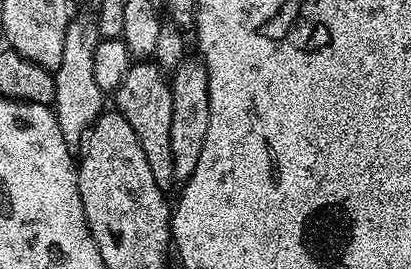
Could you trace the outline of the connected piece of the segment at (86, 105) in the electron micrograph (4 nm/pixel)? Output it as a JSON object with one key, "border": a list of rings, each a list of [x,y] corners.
{"border":[[[74,18],[63,41],[63,61],[53,71],[55,101],[51,106],[57,113],[59,129],[63,129],[63,141],[67,141],[71,149],[82,146],[89,128],[106,106],[106,96],[102,92],[99,80],[95,77],[95,49],[98,42],[96,22],[92,18]]]}

